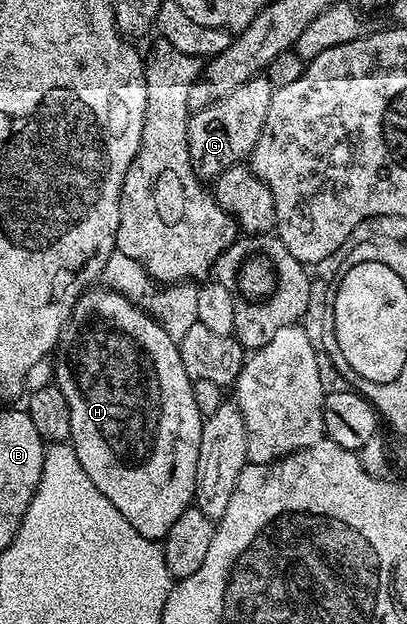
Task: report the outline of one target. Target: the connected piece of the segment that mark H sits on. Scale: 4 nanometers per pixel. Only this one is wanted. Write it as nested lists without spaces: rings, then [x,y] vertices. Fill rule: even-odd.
[[[108,287],[90,288],[82,293],[77,306],[73,309],[71,318],[71,332],[68,334],[67,340],[64,342],[63,348],[60,350],[61,358],[55,361],[55,383],[63,391],[63,395],[67,399],[67,407],[71,407],[71,435],[69,441],[72,444],[75,455],[79,455],[79,463],[83,463],[83,471],[87,471],[91,483],[95,483],[95,487],[99,487],[99,491],[103,491],[103,495],[107,495],[107,499],[111,499],[111,503],[115,503],[115,511],[119,511],[119,515],[123,515],[123,519],[127,519],[127,523],[131,523],[131,527],[135,527],[135,531],[139,531],[139,535],[143,535],[147,539],[160,542],[171,531],[171,527],[175,527],[175,519],[179,519],[179,515],[183,515],[183,511],[190,508],[194,504],[193,496],[195,495],[195,483],[197,482],[197,464],[199,463],[199,439],[201,438],[201,427],[203,424],[203,412],[197,406],[197,397],[193,394],[195,389],[194,382],[190,381],[187,371],[183,371],[183,359],[179,359],[179,351],[177,350],[177,342],[171,339],[171,335],[167,335],[167,331],[163,331],[163,327],[159,327],[157,321],[153,321],[146,313],[141,310],[140,305],[135,305],[128,301],[123,294],[115,292]]]

